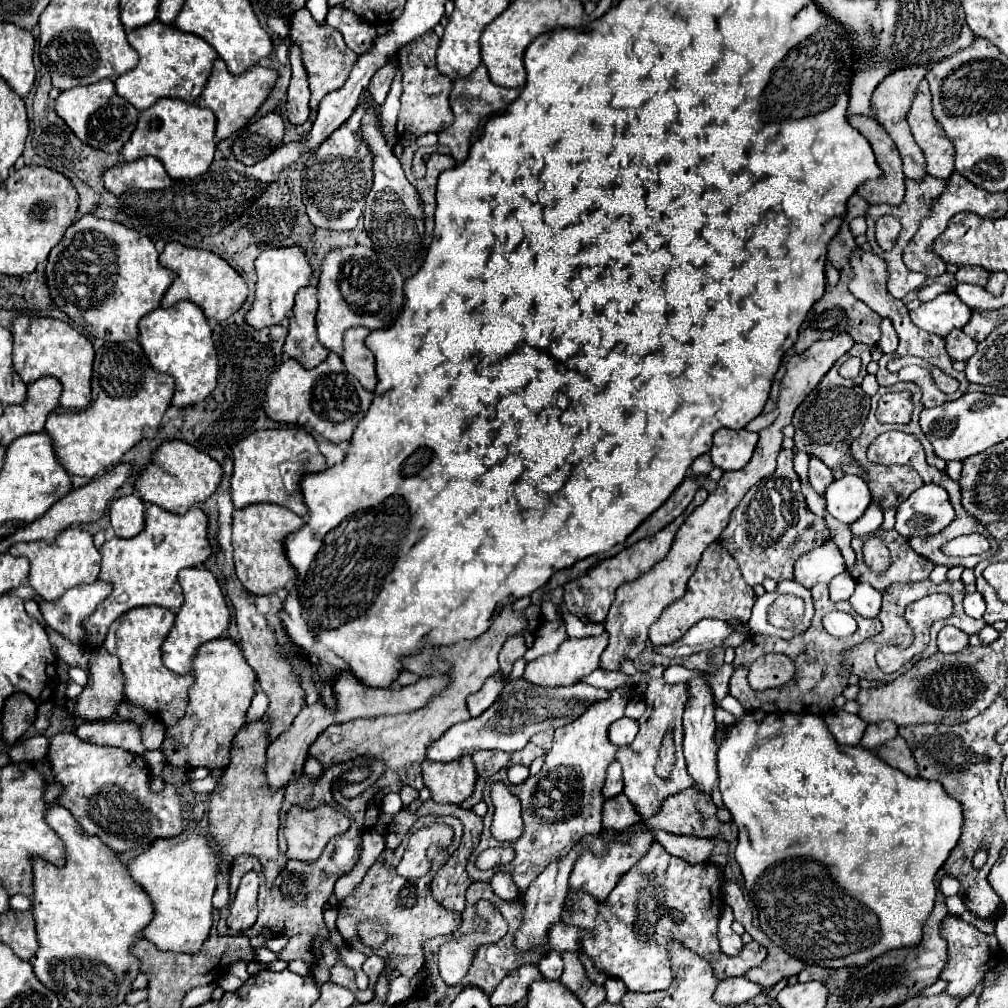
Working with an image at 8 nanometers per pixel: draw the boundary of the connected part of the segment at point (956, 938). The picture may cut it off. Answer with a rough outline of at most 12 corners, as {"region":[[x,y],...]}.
{"region":[[946,916],[946,992],[966,996],[1006,956],[958,916]]}

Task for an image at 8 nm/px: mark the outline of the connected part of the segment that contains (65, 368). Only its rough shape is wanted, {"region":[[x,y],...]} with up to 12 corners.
{"region":[[12,320],[24,384],[54,376],[64,408],[86,408],[94,348],[62,320]]}

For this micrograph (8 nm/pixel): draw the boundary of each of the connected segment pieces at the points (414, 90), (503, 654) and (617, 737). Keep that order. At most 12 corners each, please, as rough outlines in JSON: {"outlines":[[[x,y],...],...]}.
{"outlines":[[[430,30],[398,54],[398,136],[442,132],[452,122],[452,80],[434,70]],[[510,636],[500,650],[500,670],[510,674],[526,648],[522,636]],[[618,718],[608,728],[616,746],[630,744],[638,734],[638,722]]]}

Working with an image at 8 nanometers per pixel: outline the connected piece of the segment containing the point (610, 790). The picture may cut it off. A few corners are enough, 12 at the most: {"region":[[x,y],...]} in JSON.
{"region":[[612,762],[606,770],[602,794],[618,796],[624,788],[620,762]]}

